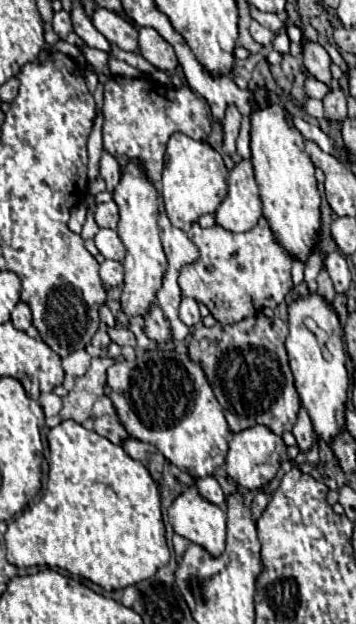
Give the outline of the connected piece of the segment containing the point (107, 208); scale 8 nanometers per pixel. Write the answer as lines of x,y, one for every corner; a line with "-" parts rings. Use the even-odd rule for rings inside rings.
111,199
107,203
99,203
95,209
95,221
99,227
109,227
109,229
117,229
117,221
119,221
119,207
117,203

